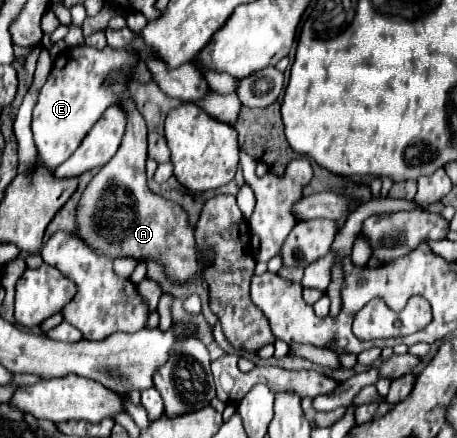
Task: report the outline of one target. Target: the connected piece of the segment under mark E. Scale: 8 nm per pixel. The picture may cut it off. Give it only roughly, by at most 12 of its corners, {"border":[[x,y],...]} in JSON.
{"border":[[68,48],[32,110],[44,166],[72,156],[130,78],[128,50]]}

